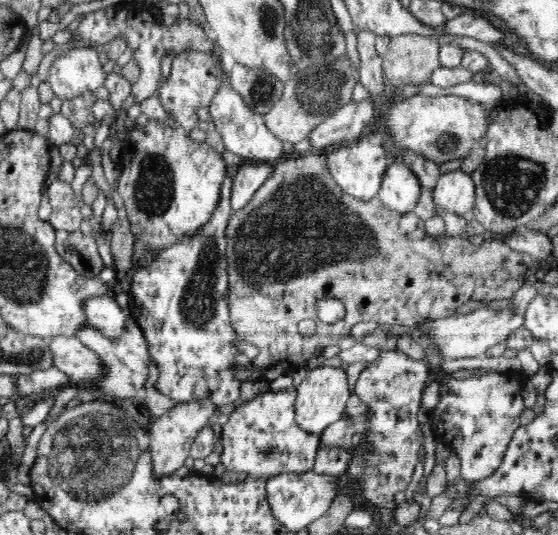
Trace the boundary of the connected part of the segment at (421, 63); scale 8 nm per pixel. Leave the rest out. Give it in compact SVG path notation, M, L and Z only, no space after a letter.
M424 35L391 37L383 57L383 75L390 88L406 82L428 83L431 73L440 67L439 41Z

